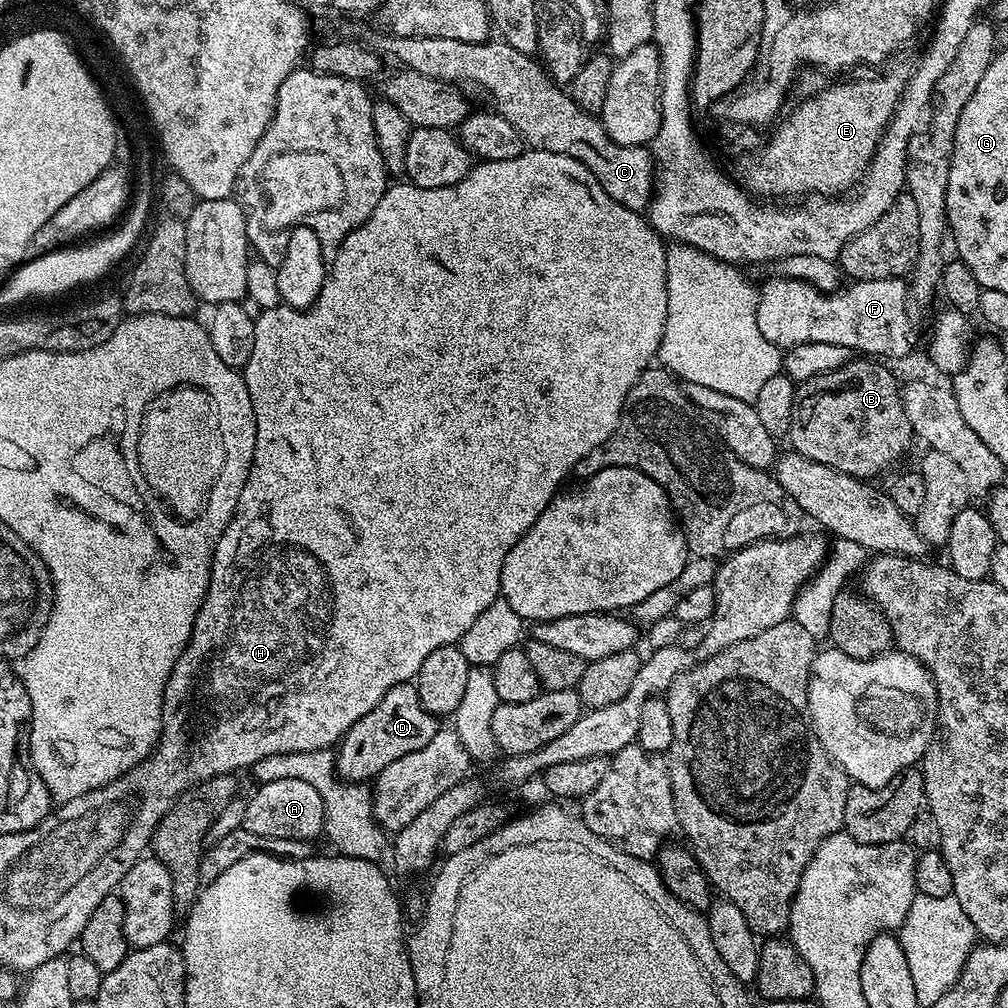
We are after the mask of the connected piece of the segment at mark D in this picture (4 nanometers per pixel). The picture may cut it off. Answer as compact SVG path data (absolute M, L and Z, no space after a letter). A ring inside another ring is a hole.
M415 683L399 684L390 690L370 710L370 714L358 718L354 726L343 738L341 738L338 747L335 749L336 774L345 782L372 782L390 762L398 762L398 758L406 754L414 754L414 750L422 750L430 738L438 731L437 717L422 706L418 698L418 690Z

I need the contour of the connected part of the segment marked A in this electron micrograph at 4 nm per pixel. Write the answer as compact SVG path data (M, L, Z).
M278 778L257 787L252 797L247 797L244 806L244 827L250 834L258 834L262 838L294 838L295 840L317 839L324 831L324 803L322 794L310 786L310 782L302 782L302 778Z

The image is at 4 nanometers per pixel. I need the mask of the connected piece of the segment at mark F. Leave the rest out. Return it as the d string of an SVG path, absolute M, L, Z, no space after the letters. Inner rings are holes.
M773 276L773 280L759 285L756 317L758 330L762 330L762 338L766 338L766 342L770 342L775 348L787 350L806 342L830 342L834 346L846 346L853 353L863 354L868 358L888 358L884 356L904 356L916 344L916 328L912 325L911 314L908 313L910 288L903 279L855 281L848 284L848 289L845 287L830 293L819 292L814 286L789 276Z

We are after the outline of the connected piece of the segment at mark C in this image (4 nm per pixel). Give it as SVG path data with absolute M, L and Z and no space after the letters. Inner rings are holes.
M392 36L384 44L383 51L393 56L397 60L397 65L414 70L418 74L426 74L430 78L446 84L463 85L463 80L468 84L473 84L476 88L481 88L486 95L492 99L491 107L518 134L522 134L525 145L532 150L546 150L554 154L566 154L566 158L574 158L574 162L582 162L594 178L614 198L614 202L622 202L630 210L643 213L652 202L654 185L658 179L658 168L654 163L654 157L647 147L622 146L606 134L599 115L582 110L572 101L571 96L559 83L548 74L545 66L539 59L533 58L529 53L522 50L514 50L506 41L499 38L489 38L483 44L467 44L458 42L454 38L402 38Z

